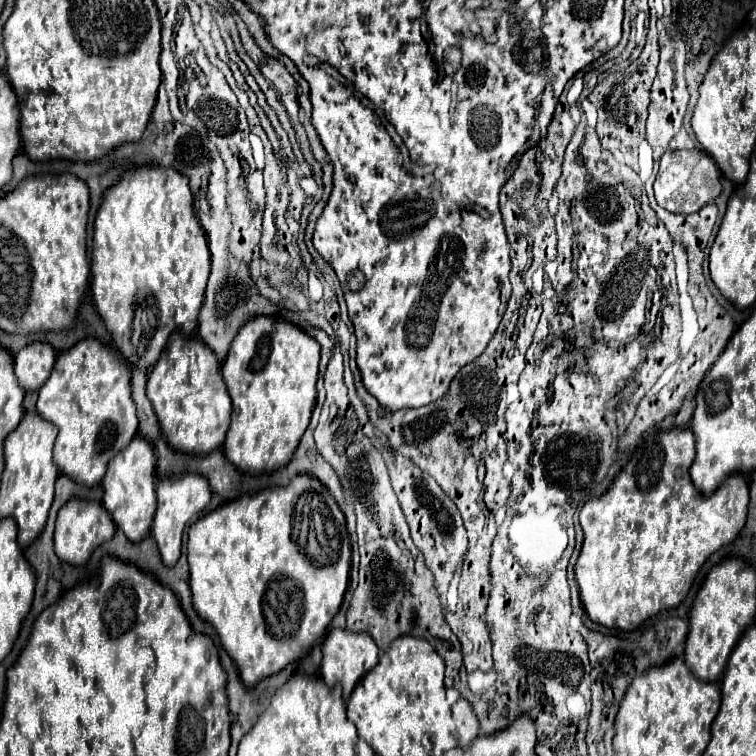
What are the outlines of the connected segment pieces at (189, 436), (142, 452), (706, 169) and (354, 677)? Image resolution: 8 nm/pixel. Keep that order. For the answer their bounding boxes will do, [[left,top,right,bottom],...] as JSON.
[[147,332,231,454],[101,436,157,542],[655,148,721,216],[321,628,379,700]]

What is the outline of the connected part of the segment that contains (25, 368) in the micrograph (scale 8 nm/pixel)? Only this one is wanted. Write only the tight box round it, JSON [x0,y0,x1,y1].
[15,342,55,392]

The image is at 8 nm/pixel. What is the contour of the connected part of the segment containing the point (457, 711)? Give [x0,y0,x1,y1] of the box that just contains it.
[453,698,479,746]

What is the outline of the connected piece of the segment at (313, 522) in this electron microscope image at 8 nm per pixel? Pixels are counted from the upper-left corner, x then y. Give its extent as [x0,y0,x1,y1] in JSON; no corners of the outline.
[187,474,351,686]

